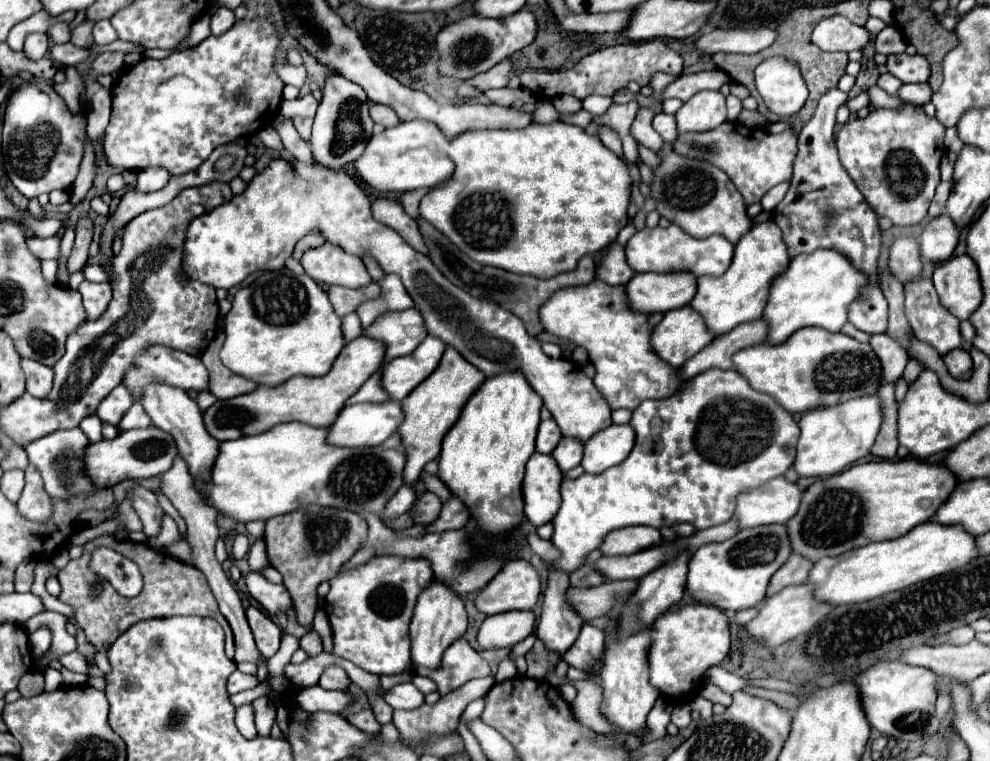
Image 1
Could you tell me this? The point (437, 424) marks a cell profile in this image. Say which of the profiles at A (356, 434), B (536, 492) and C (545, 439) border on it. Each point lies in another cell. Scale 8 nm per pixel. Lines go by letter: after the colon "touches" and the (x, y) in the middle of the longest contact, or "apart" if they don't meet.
A: touches (403, 417)
B: apart
C: apart

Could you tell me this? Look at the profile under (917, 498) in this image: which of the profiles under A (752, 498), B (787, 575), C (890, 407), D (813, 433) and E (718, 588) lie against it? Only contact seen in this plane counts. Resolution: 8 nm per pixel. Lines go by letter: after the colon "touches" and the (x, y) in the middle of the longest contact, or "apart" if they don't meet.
A: touches (798, 508)
B: touches (804, 556)
C: touches (887, 459)
D: touches (841, 470)
E: touches (789, 538)

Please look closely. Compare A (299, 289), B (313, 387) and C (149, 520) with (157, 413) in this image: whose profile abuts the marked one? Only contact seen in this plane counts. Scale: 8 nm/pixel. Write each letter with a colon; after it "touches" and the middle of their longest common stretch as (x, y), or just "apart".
A: apart
B: touches (206, 429)
C: apart

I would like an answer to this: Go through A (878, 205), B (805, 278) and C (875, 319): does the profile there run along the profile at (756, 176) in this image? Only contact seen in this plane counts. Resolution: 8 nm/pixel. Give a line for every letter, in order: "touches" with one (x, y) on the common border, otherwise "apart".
A: apart
B: apart
C: touches (794, 157)

